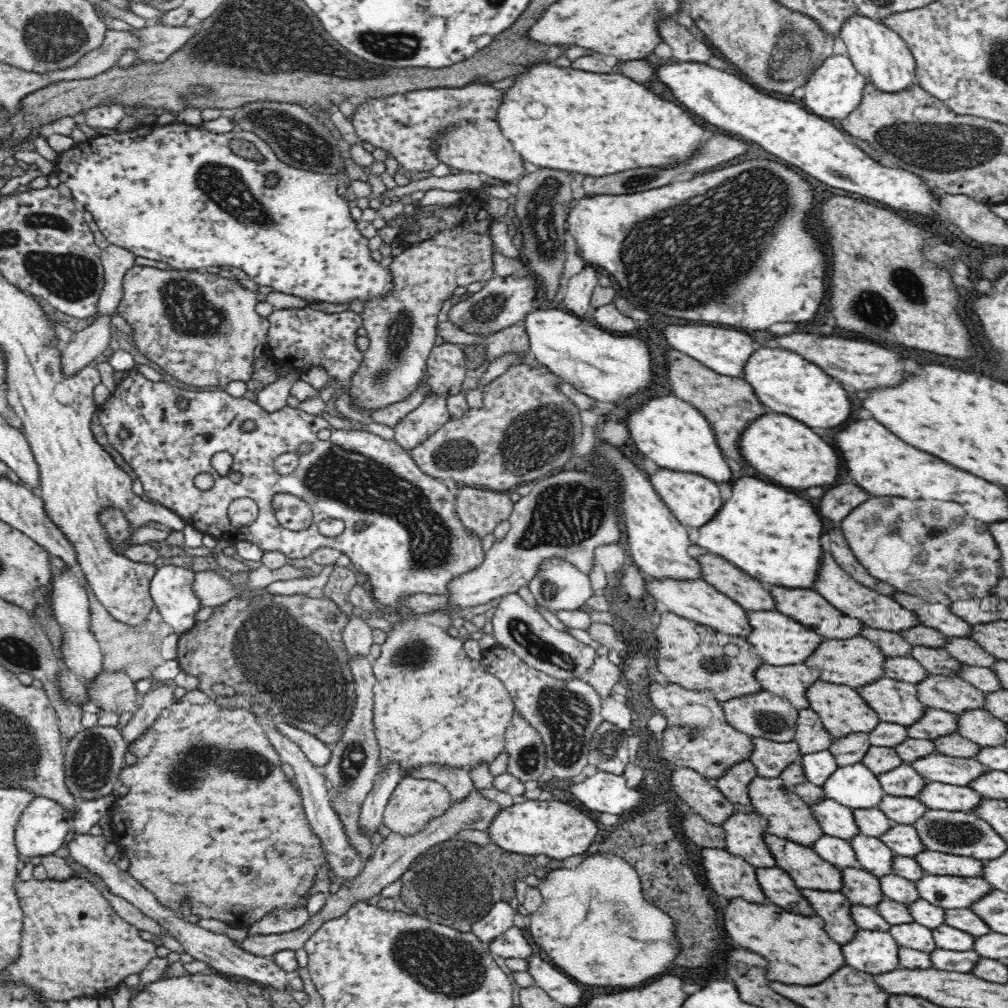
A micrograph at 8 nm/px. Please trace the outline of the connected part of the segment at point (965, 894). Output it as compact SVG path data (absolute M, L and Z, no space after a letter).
M924 875L915 882L920 896L944 909L968 908L996 888L983 876L980 878L954 875Z

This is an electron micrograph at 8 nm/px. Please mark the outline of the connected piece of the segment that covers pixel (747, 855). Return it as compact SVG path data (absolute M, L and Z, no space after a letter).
M758 811L736 812L722 824L726 849L730 854L746 859L756 868L776 867L777 860L764 840L767 820Z

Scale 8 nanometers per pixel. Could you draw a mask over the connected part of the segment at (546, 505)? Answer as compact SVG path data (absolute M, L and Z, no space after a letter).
M568 470L545 477L544 480L537 479L531 484L530 494L522 496L513 505L508 518L511 526L506 536L485 551L485 559L478 568L450 581L448 595L454 608L458 607L462 610L476 607L487 604L500 596L517 593L519 588L528 585L536 576L542 561L546 559L562 559L588 575L595 563L596 548L602 545L618 545L624 536L620 530L620 514L618 514L618 508L624 502L622 500L624 494L618 494L618 492L624 489L619 480L614 481L610 475L598 474L592 470Z

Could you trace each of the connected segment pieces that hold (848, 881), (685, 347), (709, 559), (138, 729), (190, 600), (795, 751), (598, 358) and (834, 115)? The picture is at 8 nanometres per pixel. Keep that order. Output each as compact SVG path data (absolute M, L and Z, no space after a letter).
M845 868L841 873L841 892L853 905L875 907L883 901L884 894L877 876L862 868Z
M668 326L664 330L664 336L670 346L676 350L696 358L704 366L712 368L718 374L744 378L744 366L750 358L750 354L756 350L754 340L738 330L726 330L726 328L714 328L714 326Z
M706 554L697 558L702 567L703 579L718 592L738 602L750 612L778 612L774 597L754 578L746 576L734 564L720 556Z
M172 682L156 683L150 690L142 694L142 703L139 709L133 713L130 720L121 729L126 744L138 741L154 724L161 710L168 708L174 699L175 684Z
M165 565L157 568L150 581L150 592L155 606L172 632L182 635L198 622L197 613L202 603L193 591L194 572L192 569Z
M754 738L754 749L750 760L762 778L778 778L793 762L800 761L800 746L795 742L775 742Z
M563 307L556 309L538 309L528 313L525 318L526 332L529 336L529 350L534 352L535 360L556 374L562 381L570 383L576 390L587 394L600 402L618 403L634 396L640 390L652 388L658 384L652 366L650 348L644 340L628 332L610 332L595 323L584 322L582 317L570 313Z
M831 54L816 68L804 84L804 106L811 114L826 120L846 119L853 110L858 108L862 100L866 77L862 76L852 64L850 57Z

